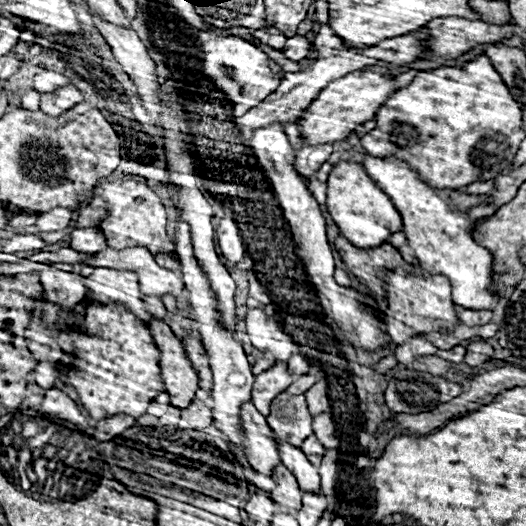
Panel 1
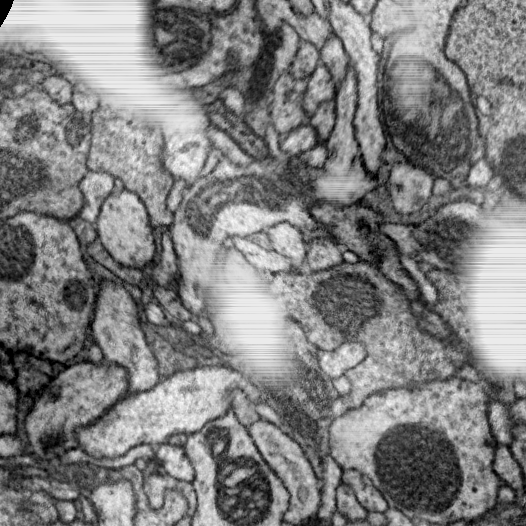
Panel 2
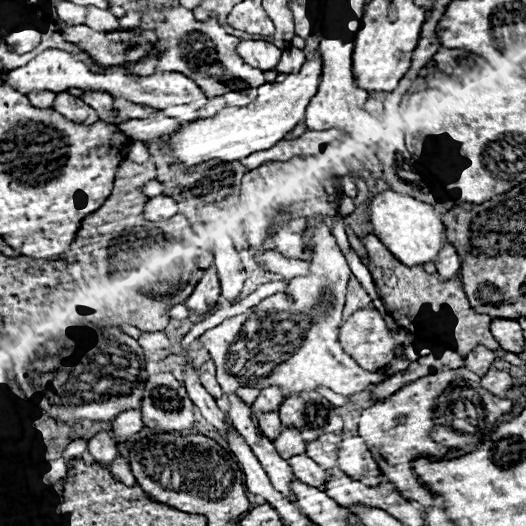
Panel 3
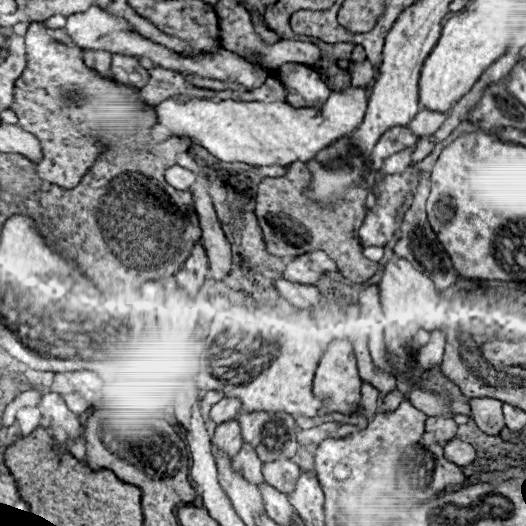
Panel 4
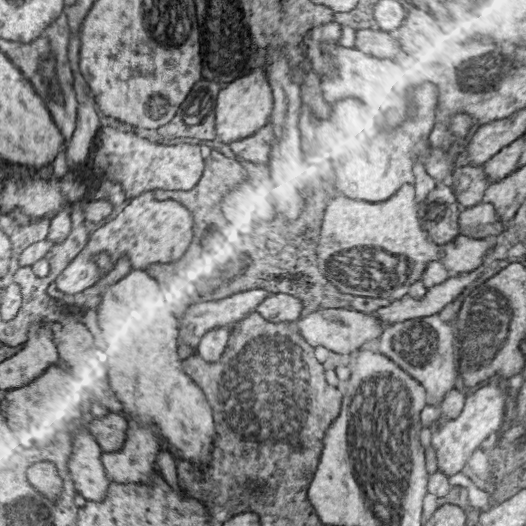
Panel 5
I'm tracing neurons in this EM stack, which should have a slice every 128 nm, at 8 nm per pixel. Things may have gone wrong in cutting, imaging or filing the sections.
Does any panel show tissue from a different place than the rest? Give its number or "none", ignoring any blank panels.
none

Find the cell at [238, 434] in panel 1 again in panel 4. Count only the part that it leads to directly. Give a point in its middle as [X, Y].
[278, 507]

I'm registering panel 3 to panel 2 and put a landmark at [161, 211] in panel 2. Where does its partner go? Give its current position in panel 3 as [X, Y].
[363, 256]

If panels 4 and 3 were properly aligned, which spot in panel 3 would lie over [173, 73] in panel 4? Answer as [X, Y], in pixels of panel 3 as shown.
[123, 102]

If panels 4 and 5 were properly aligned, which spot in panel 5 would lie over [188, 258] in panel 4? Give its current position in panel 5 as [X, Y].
[283, 313]

